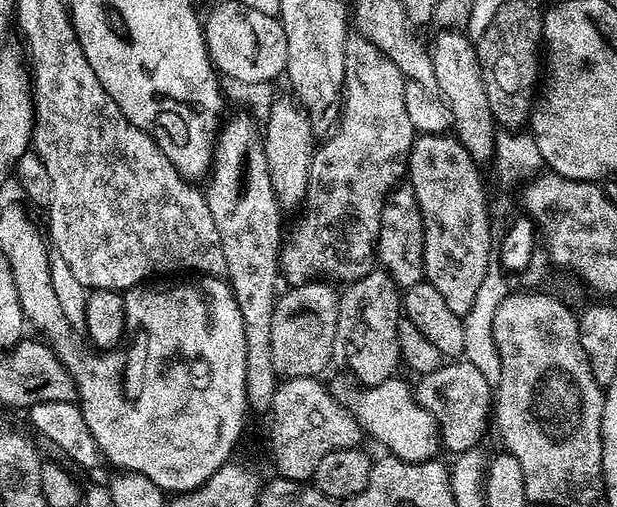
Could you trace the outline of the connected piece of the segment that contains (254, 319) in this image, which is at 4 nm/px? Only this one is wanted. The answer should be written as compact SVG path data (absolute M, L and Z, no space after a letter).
M242 112L232 118L227 118L227 121L221 126L220 131L217 132L217 138L213 146L213 159L208 178L210 181L208 187L205 188L205 199L208 205L208 213L214 220L214 225L217 226L218 237L222 241L222 251L224 259L224 273L226 281L231 285L231 291L234 293L236 302L238 302L239 312L242 313L243 325L246 329L246 387L247 387L247 399L249 408L255 413L267 414L272 408L272 397L276 391L276 384L278 382L278 376L276 376L276 364L272 359L272 350L270 349L270 325L273 321L273 305L278 295L276 291L276 283L279 284L279 255L280 245L282 242L282 229L280 227L280 211L282 212L279 199L273 193L273 185L270 183L269 166L266 165L266 155L263 145L262 135L257 125L257 122L245 112Z

